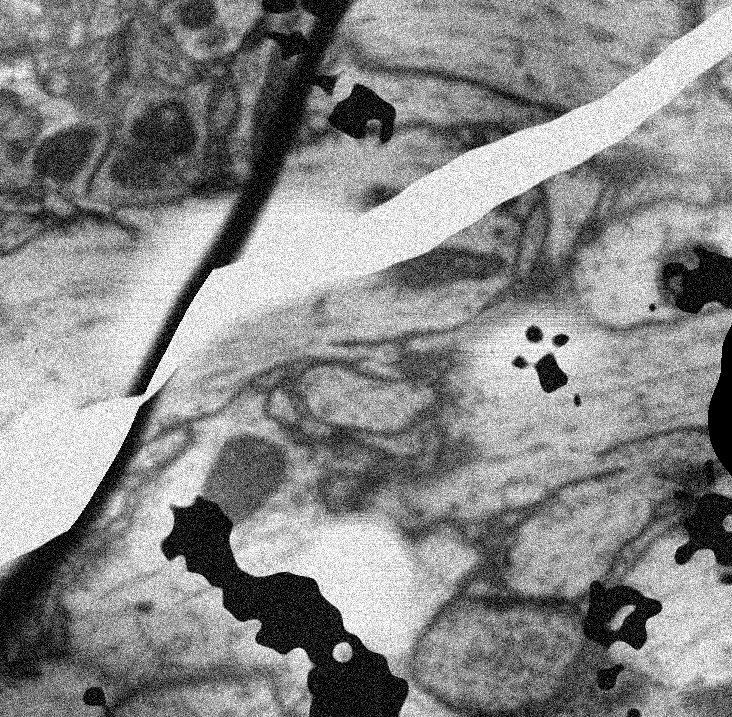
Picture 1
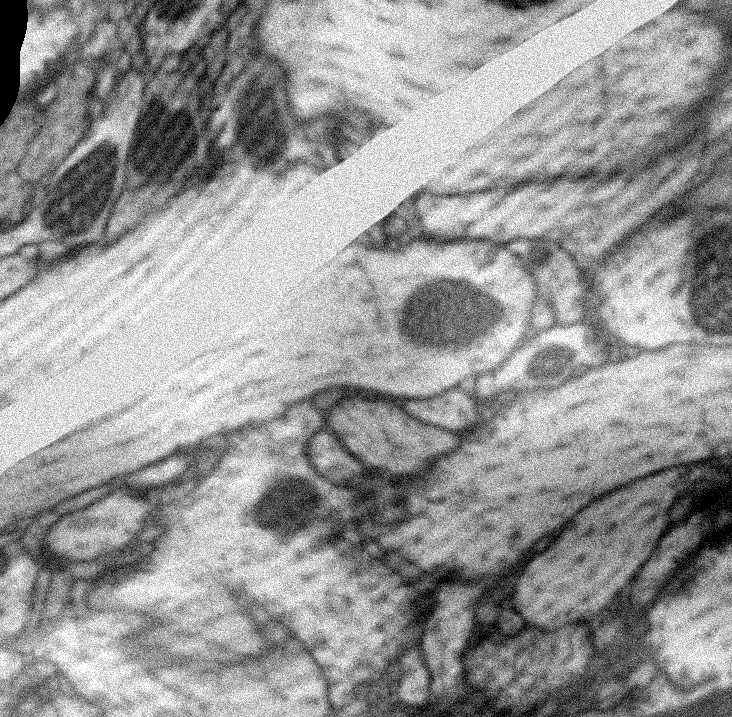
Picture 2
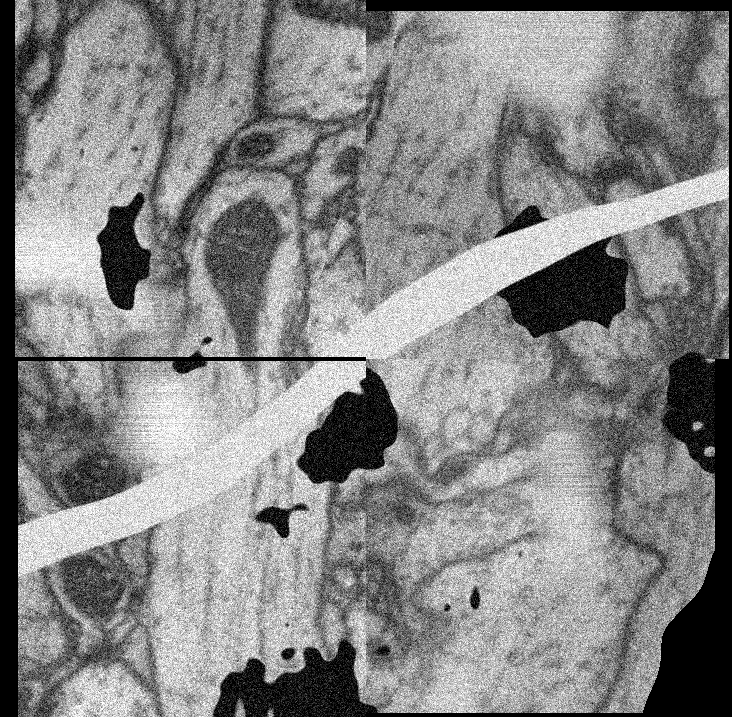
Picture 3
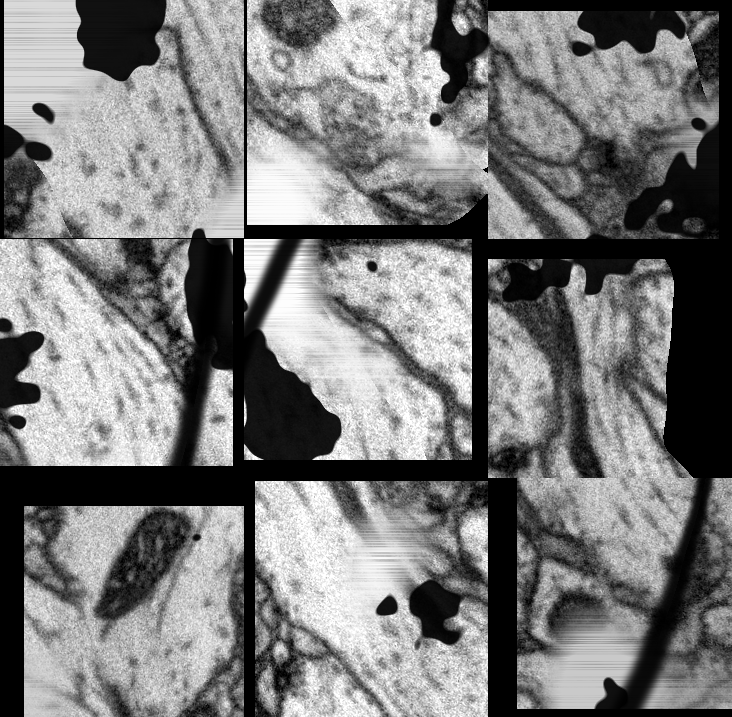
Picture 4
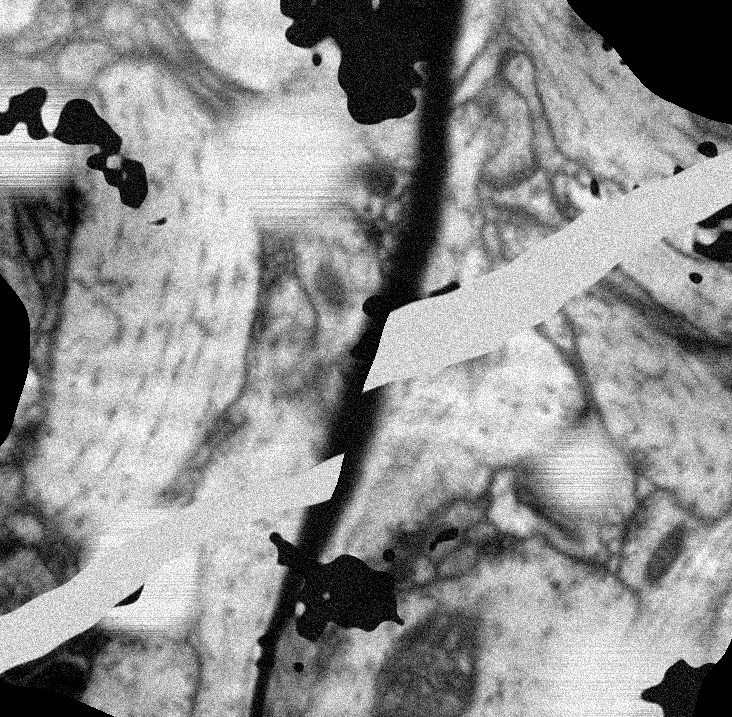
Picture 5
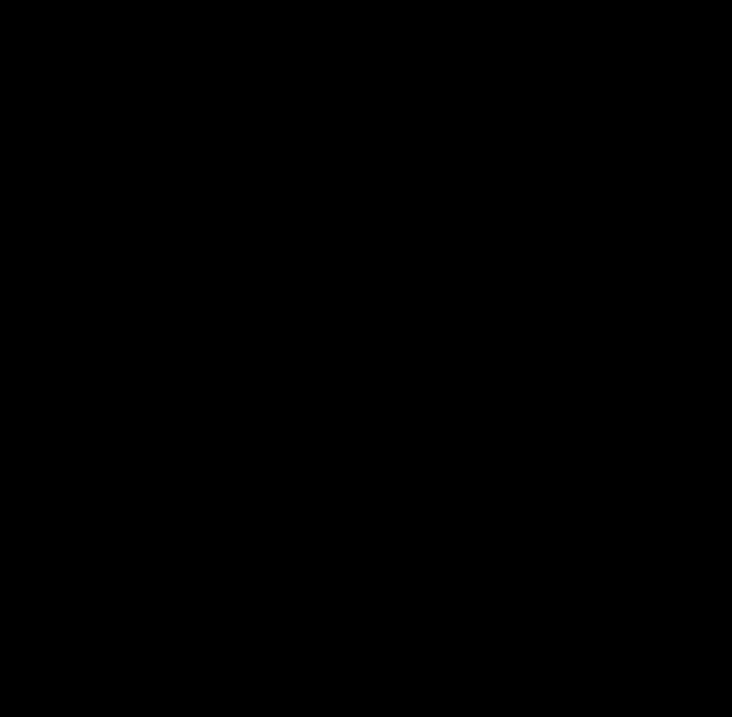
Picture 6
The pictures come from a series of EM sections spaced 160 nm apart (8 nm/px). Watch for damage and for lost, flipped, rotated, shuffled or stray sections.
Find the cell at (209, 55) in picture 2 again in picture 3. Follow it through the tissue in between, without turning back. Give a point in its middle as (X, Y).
(26, 369)

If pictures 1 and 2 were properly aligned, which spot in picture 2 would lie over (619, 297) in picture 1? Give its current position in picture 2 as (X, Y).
(658, 327)

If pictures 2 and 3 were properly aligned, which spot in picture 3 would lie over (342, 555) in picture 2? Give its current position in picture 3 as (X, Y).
(458, 477)

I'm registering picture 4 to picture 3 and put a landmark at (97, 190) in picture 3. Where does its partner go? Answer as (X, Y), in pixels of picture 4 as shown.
(58, 340)

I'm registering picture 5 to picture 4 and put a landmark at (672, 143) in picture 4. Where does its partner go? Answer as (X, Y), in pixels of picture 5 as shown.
(436, 487)

